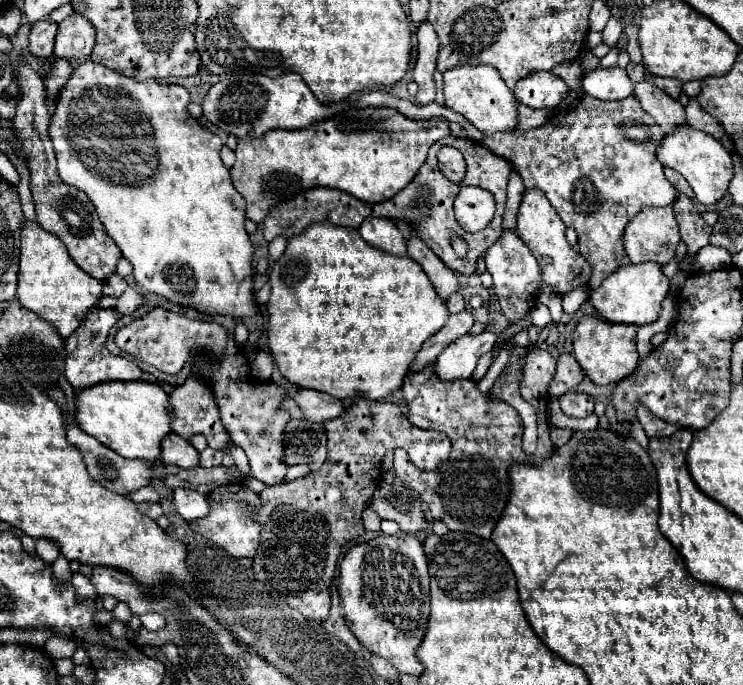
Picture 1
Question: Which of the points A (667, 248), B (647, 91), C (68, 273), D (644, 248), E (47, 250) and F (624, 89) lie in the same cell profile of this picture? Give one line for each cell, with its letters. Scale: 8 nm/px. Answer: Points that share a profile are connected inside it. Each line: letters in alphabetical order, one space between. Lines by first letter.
A D
B
C E
F

